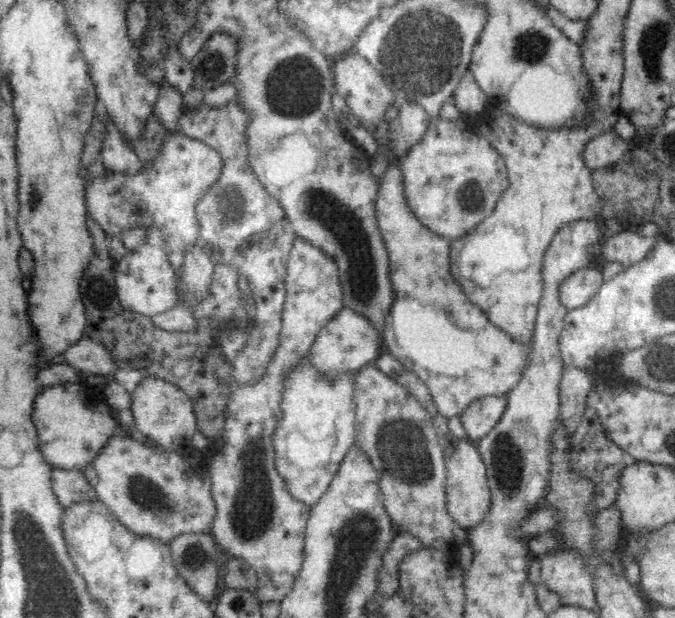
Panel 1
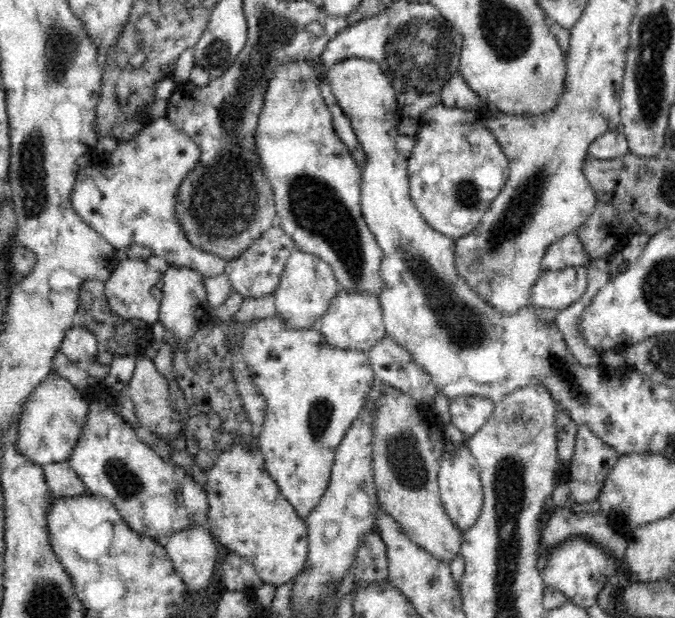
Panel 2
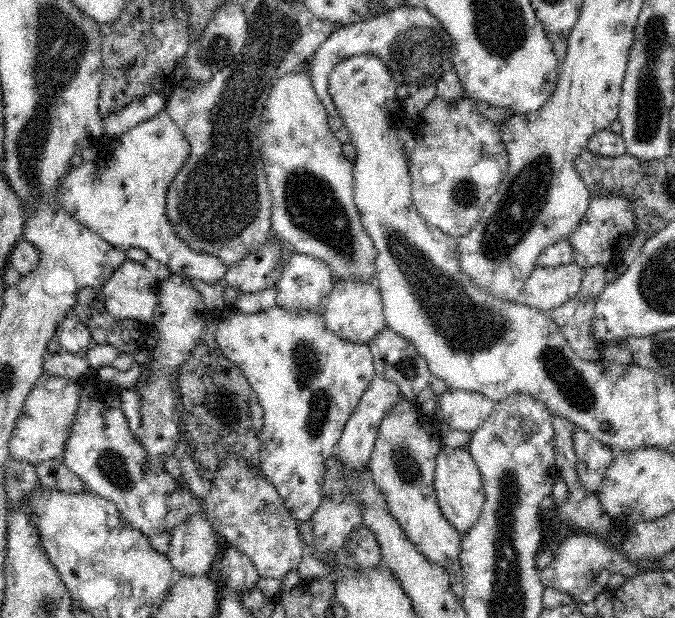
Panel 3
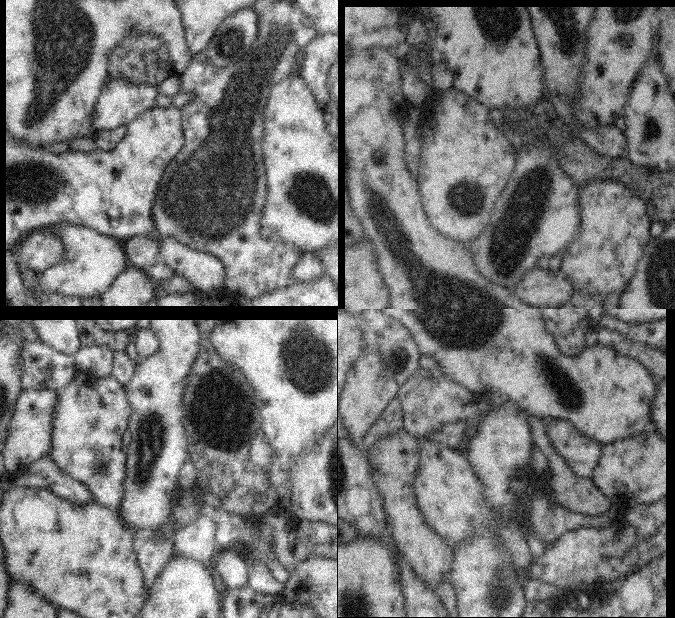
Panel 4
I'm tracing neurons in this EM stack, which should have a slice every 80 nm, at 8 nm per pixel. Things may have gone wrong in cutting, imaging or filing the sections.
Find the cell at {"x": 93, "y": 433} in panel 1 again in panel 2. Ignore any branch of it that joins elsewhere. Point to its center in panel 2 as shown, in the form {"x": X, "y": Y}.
{"x": 52, "y": 418}

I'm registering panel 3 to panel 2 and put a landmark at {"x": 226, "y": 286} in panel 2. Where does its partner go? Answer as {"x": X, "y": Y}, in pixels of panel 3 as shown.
{"x": 226, "y": 286}

